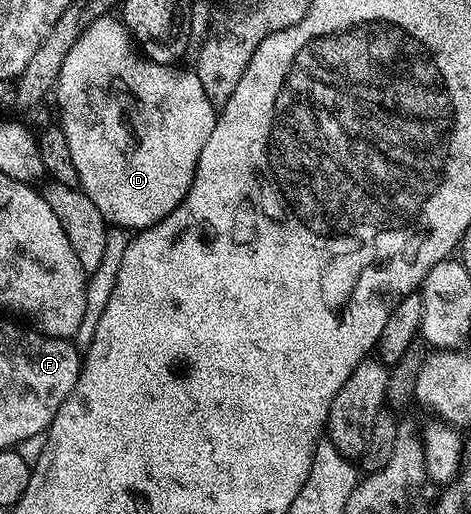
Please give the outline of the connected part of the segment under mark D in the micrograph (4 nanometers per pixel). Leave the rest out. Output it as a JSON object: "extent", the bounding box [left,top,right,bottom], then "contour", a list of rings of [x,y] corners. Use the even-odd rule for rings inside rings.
{"extent":[54,18,218,229],"contour":[[[112,18],[96,19],[78,37],[78,41],[74,41],[74,49],[70,49],[70,53],[66,53],[66,61],[62,61],[62,73],[56,82],[54,96],[60,102],[58,123],[66,133],[70,157],[74,157],[74,169],[78,169],[82,190],[109,224],[120,229],[143,229],[165,219],[186,197],[194,181],[198,157],[202,157],[202,149],[206,145],[204,135],[210,137],[208,127],[216,127],[218,111],[215,107],[208,111],[212,102],[204,103],[207,97],[200,99],[200,127],[196,127],[196,131],[188,131],[184,139],[180,139],[180,135],[172,135],[172,131],[168,131],[168,135],[164,135],[164,131],[156,135],[153,127],[144,127],[139,120],[142,106],[136,100],[137,92],[120,78],[120,67],[128,63],[124,55],[128,55],[128,43],[133,38],[130,35],[124,39],[128,28],[119,18]]]}

